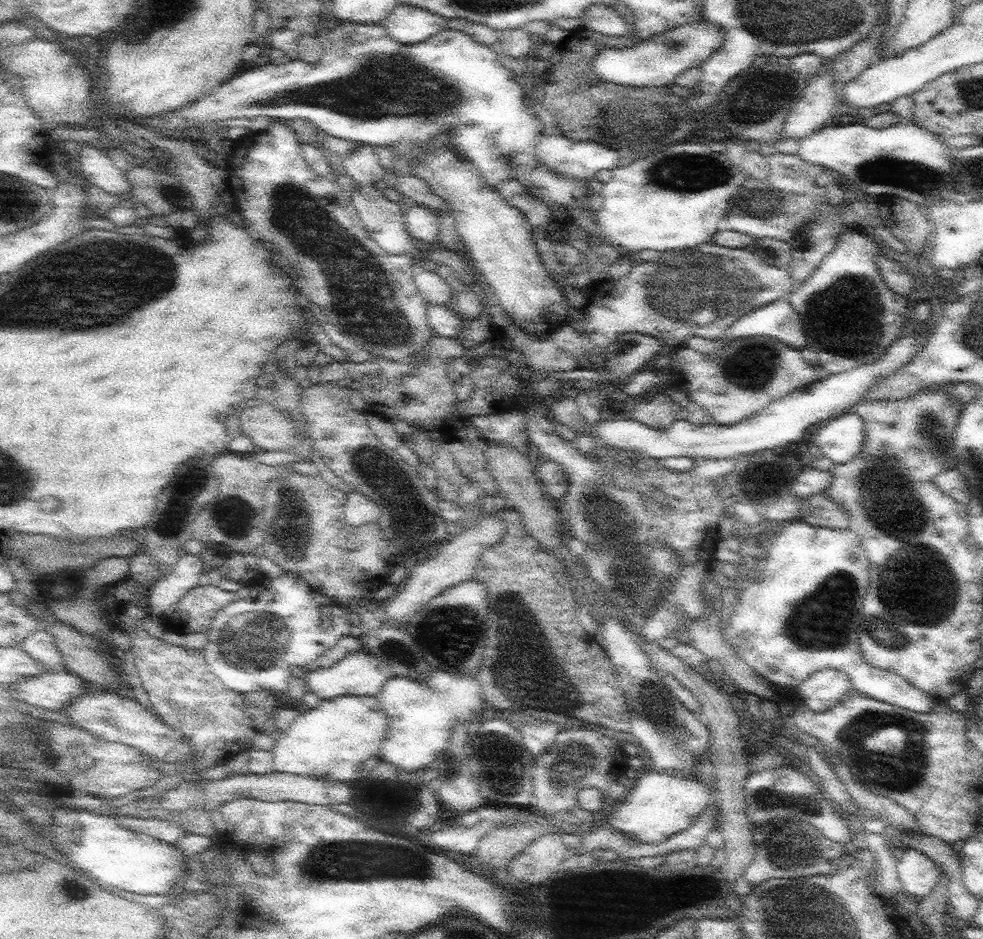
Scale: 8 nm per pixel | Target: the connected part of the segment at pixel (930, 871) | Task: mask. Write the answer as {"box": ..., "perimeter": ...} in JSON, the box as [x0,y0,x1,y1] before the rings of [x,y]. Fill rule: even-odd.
{"box":[897,848,940,902],"perimeter":[[[906,848],[897,864],[905,892],[920,902],[940,881],[940,862],[915,848]]]}

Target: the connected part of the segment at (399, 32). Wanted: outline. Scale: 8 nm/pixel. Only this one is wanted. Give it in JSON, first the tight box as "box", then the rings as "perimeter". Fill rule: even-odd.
{"box":[380,5,447,44],"perimeter":[[[399,5],[380,24],[393,40],[418,44],[446,29],[447,20],[424,8]]]}

